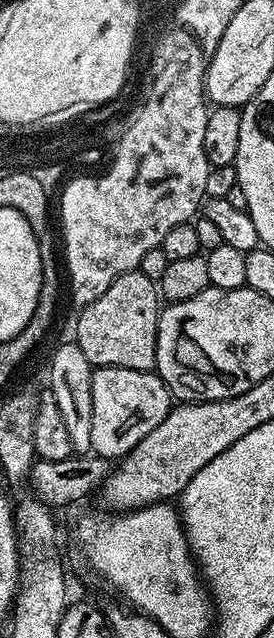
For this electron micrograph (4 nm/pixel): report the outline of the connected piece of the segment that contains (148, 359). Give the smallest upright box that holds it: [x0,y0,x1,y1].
[75,271,159,370]

